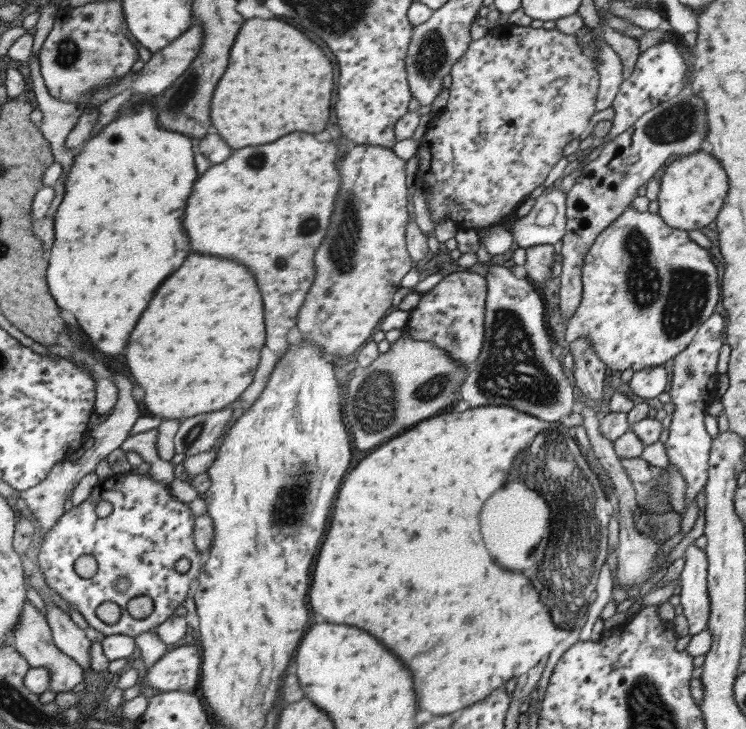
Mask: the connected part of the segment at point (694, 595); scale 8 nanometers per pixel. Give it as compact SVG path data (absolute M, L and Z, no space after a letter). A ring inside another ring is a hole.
M692 543L685 551L686 565L680 574L680 604L690 626L690 635L707 629L710 614L710 596L707 588L708 559L704 549Z

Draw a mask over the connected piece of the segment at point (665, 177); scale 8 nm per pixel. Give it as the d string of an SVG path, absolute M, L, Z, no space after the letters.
M707 148L684 158L674 158L660 172L659 181L659 216L670 228L688 232L715 223L729 189L726 171Z

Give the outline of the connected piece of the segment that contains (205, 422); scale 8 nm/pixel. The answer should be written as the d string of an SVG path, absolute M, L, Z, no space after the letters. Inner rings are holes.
M229 406L216 412L185 418L175 434L173 444L176 454L187 454L189 457L207 452L218 442L219 435L226 432L230 422L232 409Z

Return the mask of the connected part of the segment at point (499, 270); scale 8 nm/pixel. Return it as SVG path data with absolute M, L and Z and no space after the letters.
M493 264L486 274L487 297L483 347L480 357L469 367L460 398L476 406L510 406L530 412L544 422L564 423L574 410L575 382L552 353L551 337L544 322L545 301L528 279L517 278L508 266Z

